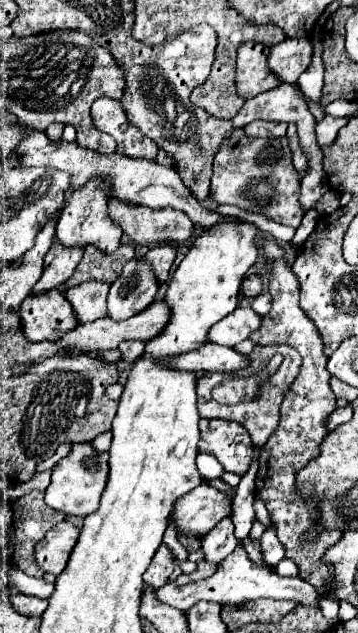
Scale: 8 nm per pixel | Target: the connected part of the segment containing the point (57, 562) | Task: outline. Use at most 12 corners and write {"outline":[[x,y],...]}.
{"outline":[[54,525],[36,545],[42,571],[60,575],[78,541],[78,529]]}

